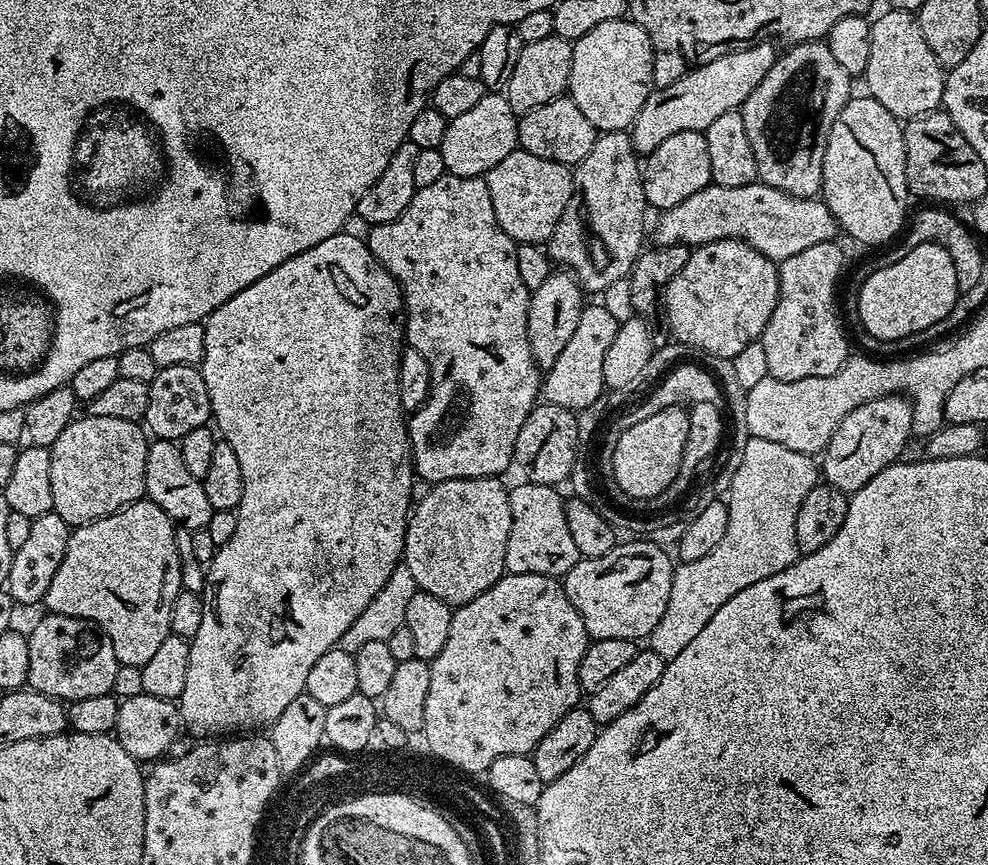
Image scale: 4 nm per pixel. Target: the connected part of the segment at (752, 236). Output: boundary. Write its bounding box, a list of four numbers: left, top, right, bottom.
[655,182,838,262]

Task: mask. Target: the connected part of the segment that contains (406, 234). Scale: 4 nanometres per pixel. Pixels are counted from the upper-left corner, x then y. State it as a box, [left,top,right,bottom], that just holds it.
[366,174,542,485]

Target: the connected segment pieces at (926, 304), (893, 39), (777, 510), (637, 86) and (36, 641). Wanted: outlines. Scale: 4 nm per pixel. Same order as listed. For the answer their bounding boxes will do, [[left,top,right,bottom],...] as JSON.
[[857,244,961,341],[862,10,946,122],[646,437,818,662],[567,18,654,132],[27,614,121,702]]

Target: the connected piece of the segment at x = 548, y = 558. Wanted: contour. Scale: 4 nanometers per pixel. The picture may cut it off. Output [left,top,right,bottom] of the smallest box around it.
[505,482,581,578]

